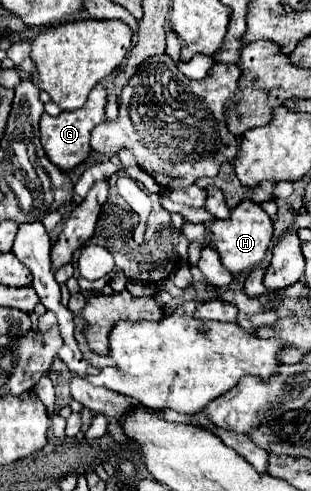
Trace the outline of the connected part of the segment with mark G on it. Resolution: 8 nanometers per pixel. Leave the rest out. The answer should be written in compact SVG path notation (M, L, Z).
M98 84L90 92L86 104L80 110L60 112L56 118L52 118L48 114L44 114L40 118L40 142L42 142L44 152L46 152L46 156L50 158L52 164L56 164L60 170L68 172L68 170L76 168L78 164L82 164L90 156L90 152L92 152L92 148L90 148L90 130L96 124L106 120L104 106L106 106L106 90L104 90L102 84Z

